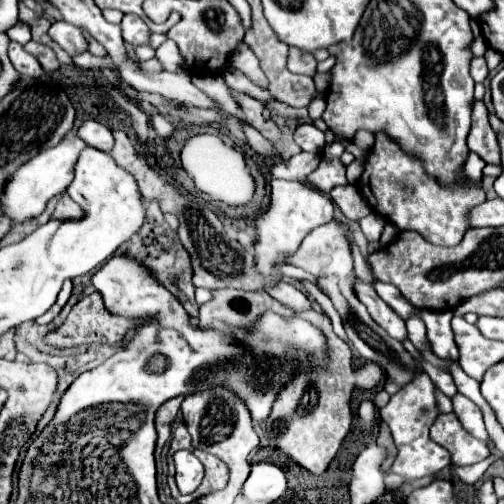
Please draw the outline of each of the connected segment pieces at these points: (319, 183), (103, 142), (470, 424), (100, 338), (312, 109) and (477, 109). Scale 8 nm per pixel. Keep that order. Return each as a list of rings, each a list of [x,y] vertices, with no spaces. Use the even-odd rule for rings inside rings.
[[[340,160],[334,162],[322,162],[310,176],[308,182],[312,186],[316,186],[318,190],[322,190],[324,194],[328,194],[334,186],[338,184],[346,184],[346,176],[344,176],[344,166]]]
[[[94,120],[82,122],[82,126],[78,128],[76,136],[78,136],[80,140],[84,140],[88,146],[98,148],[98,150],[102,150],[102,152],[110,152],[110,150],[112,150],[112,144],[114,144],[112,132],[110,132],[104,124],[98,124],[98,122],[94,122]]]
[[[460,393],[452,397],[453,411],[458,416],[462,426],[474,437],[487,441],[487,433],[481,410],[470,399]]]
[[[92,292],[92,294],[80,298],[80,302],[68,314],[66,322],[58,330],[48,332],[44,336],[44,342],[48,346],[60,348],[60,350],[72,348],[72,346],[78,346],[78,344],[92,344],[92,342],[98,342],[98,344],[116,344],[116,342],[124,340],[124,336],[126,336],[126,332],[130,328],[138,328],[142,324],[144,324],[144,320],[130,320],[130,318],[116,316],[116,314],[108,312],[106,306],[104,306],[104,300],[100,298],[100,292]]]
[[[315,98],[308,106],[308,114],[312,120],[321,118],[326,108],[326,101],[322,98]]]
[[[482,100],[472,104],[472,128],[468,134],[468,146],[484,162],[500,164],[500,148],[496,144],[496,132],[488,124],[488,110]]]

